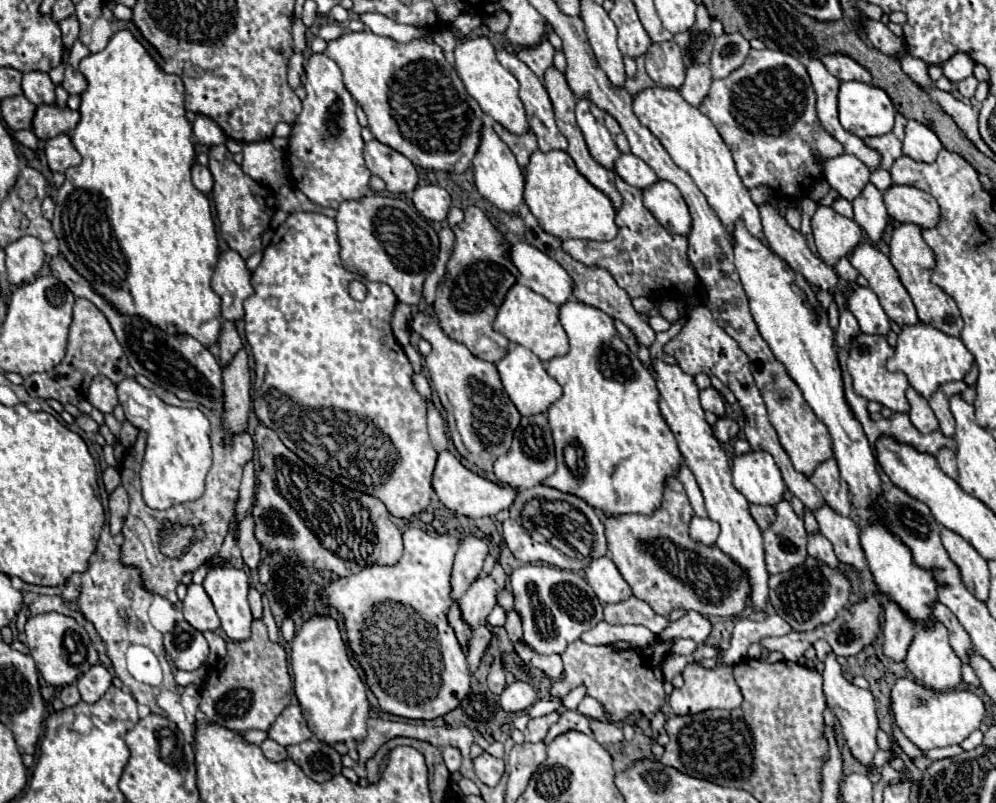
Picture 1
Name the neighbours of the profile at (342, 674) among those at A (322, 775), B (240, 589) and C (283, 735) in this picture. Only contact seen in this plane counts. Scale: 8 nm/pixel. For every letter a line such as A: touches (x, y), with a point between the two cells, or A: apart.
A: touches (323, 740)
B: apart
C: touches (305, 717)

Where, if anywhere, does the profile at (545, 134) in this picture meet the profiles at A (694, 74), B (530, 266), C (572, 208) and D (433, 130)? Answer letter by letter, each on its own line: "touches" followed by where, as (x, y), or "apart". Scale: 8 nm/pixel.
A: apart
B: apart
C: touches (552, 149)
D: apart

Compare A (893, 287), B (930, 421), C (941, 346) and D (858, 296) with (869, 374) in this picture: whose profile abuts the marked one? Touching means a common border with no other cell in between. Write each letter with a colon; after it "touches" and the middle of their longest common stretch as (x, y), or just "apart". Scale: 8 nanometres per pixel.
A: apart
B: touches (907, 399)
C: touches (896, 371)
D: touches (873, 333)

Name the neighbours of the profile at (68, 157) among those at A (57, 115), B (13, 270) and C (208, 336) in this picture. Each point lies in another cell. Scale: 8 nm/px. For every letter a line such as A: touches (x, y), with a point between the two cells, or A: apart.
A: touches (57, 134)
B: apart
C: touches (77, 151)

